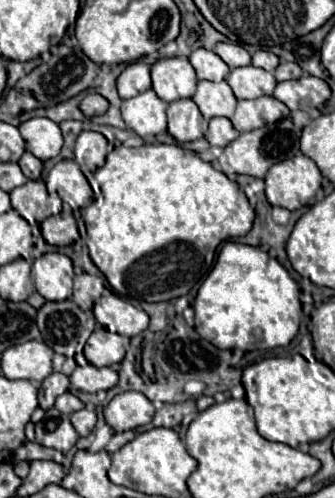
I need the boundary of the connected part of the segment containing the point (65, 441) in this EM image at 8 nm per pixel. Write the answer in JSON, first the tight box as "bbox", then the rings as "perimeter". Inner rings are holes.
{"bbox":[35,408,79,452],"perimeter":[[[57,408],[45,412],[43,420],[35,426],[35,436],[39,444],[61,452],[69,452],[79,440],[79,434],[71,424],[69,414],[63,414]]]}

